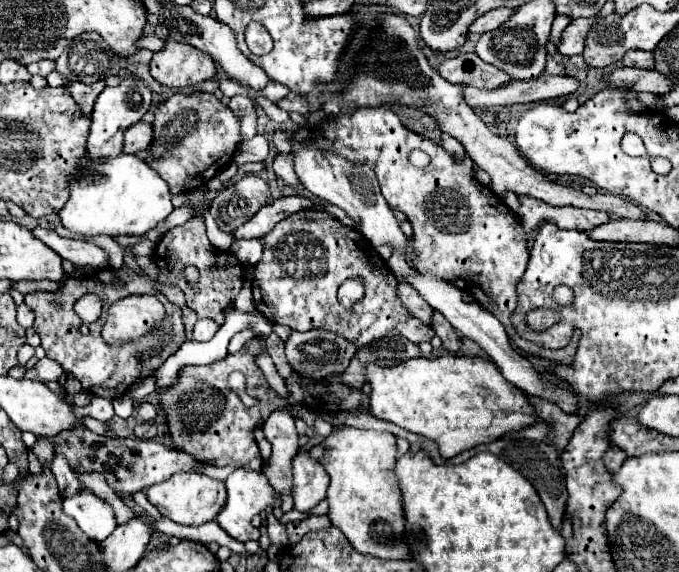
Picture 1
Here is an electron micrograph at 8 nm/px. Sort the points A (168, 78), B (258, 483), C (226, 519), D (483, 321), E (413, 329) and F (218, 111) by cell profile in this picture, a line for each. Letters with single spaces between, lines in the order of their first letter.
A
B C
D
E
F

